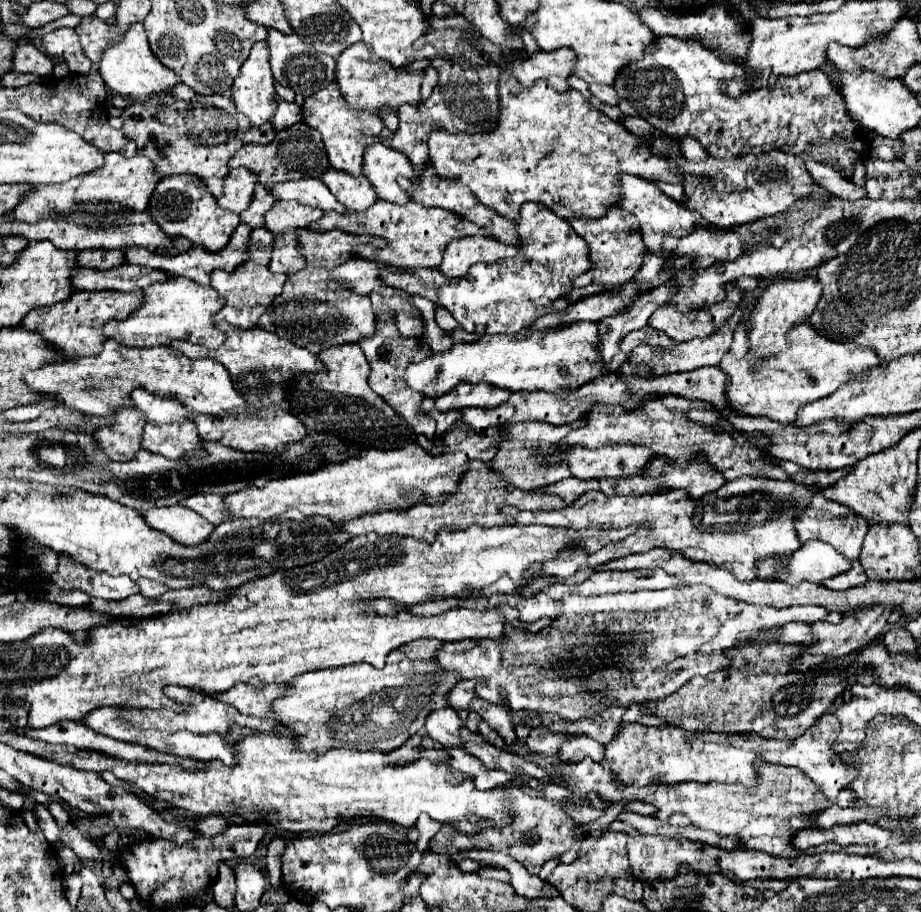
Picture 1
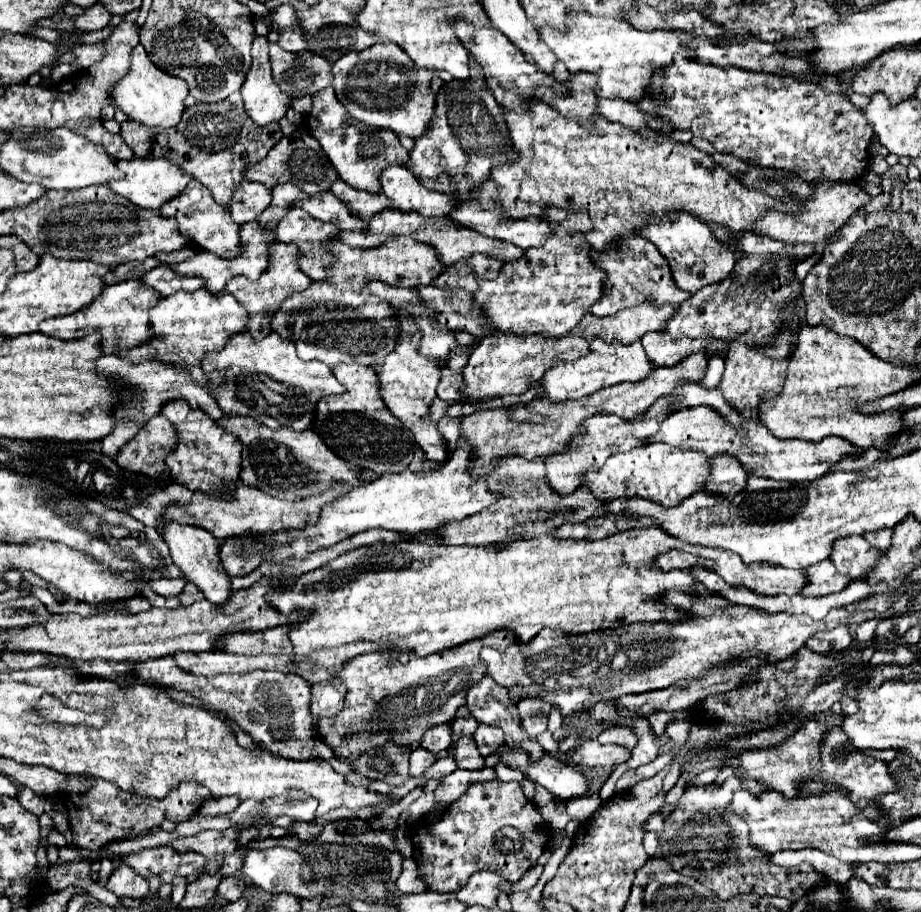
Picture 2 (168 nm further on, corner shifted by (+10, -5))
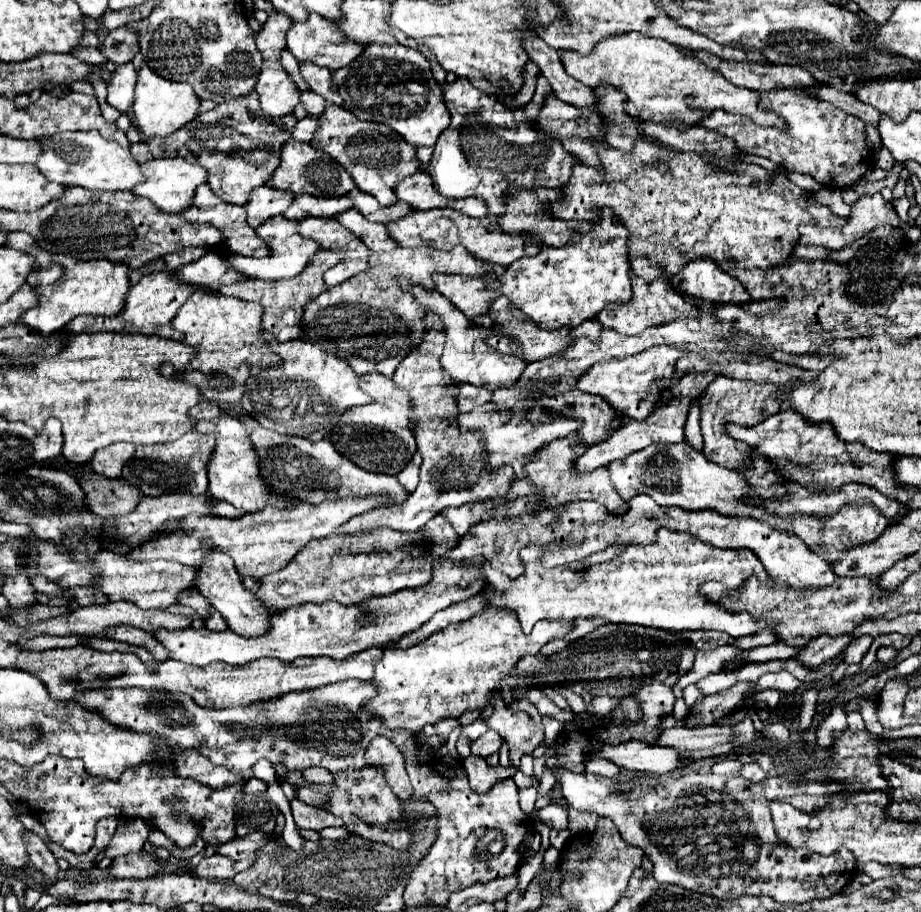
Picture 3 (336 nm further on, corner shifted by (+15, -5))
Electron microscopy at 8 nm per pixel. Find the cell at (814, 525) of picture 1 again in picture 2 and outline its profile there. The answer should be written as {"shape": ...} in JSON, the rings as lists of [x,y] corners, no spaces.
{"shape":[[[848,536],[834,542],[830,560],[836,564],[840,574],[858,580],[862,574],[872,570],[880,558],[880,552],[872,548],[862,536]]]}

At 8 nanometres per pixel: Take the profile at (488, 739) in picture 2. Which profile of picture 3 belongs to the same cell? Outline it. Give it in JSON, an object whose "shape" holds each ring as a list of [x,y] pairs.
{"shape":[[[487,730],[481,738],[471,742],[471,752],[479,754],[483,758],[487,758],[493,752],[497,752],[499,748],[501,748],[501,736],[497,736],[497,732],[493,732],[493,730]]]}

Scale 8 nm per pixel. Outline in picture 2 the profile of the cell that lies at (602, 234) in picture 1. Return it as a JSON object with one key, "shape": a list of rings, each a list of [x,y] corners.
{"shape":[[[630,236],[630,240],[612,246],[606,252],[596,252],[592,250],[592,260],[596,266],[600,266],[602,270],[606,270],[608,274],[608,282],[604,286],[604,296],[600,302],[596,302],[592,306],[592,314],[598,318],[604,316],[614,316],[616,312],[648,302],[650,306],[662,306],[662,304],[674,304],[680,306],[686,298],[690,298],[688,292],[678,290],[678,286],[674,284],[670,266],[666,264],[666,258],[658,252],[658,248],[654,244],[650,244],[650,240],[642,238],[642,236]]]}

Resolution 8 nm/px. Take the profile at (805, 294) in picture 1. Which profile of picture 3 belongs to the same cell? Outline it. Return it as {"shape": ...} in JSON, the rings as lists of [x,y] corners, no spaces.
{"shape":[[[719,374],[707,388],[701,398],[701,430],[703,430],[703,452],[713,460],[715,464],[725,464],[731,470],[749,470],[751,462],[747,454],[751,448],[747,444],[739,444],[739,440],[733,440],[729,434],[725,434],[723,424],[735,422],[739,426],[755,426],[769,416],[777,414],[781,408],[777,398],[777,386],[769,382],[753,382],[753,380],[735,380],[725,374]]]}

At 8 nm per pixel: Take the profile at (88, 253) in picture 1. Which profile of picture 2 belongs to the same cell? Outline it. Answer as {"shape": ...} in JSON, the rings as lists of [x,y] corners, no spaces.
{"shape":[[[148,258],[148,260],[138,262],[138,264],[122,264],[122,266],[116,266],[114,272],[108,272],[104,276],[104,282],[106,284],[118,284],[118,282],[124,282],[124,280],[140,278],[140,276],[146,274],[146,270],[156,268],[156,266],[160,266],[158,258]]]}

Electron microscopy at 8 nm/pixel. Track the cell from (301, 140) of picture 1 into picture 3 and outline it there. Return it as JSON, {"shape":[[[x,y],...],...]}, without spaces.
{"shape":[[[289,140],[287,144],[283,144],[281,162],[277,170],[271,174],[267,184],[283,192],[293,192],[293,194],[303,192],[303,194],[319,194],[319,196],[345,196],[345,192],[355,188],[355,182],[351,182],[351,176],[337,162],[327,164],[325,154],[319,148],[305,142],[297,142],[297,140]]]}

